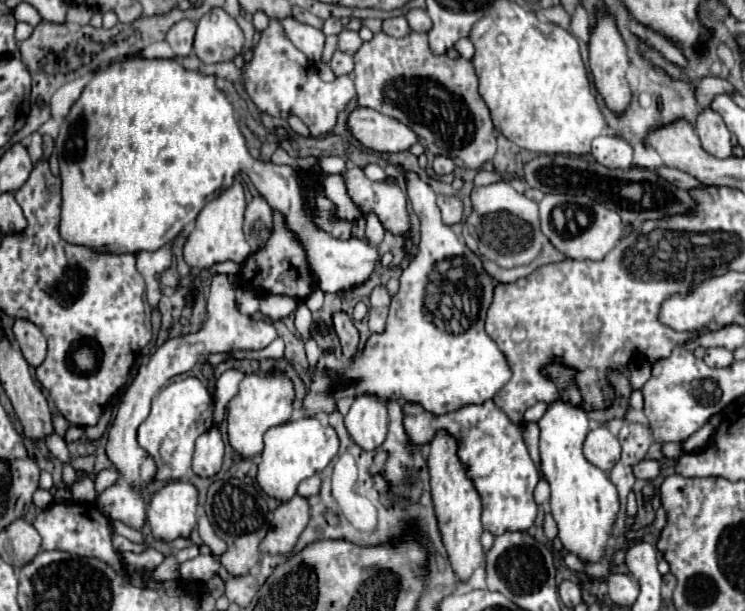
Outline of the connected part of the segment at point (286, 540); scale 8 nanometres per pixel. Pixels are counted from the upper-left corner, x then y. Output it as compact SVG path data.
M294 495L292 499L278 505L274 511L272 527L260 543L260 551L270 555L290 555L300 533L310 521L308 499Z

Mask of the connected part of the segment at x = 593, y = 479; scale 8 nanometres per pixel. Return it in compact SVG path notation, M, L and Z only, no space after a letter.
M554 401L546 415L538 421L542 473L550 483L550 511L558 525L558 539L564 549L578 555L582 563L602 561L612 525L620 511L620 499L608 475L586 461L582 443L588 433L588 415L578 405Z

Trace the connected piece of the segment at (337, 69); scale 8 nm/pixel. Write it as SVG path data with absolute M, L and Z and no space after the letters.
M336 51L332 61L330 61L330 69L336 73L336 75L348 75L352 69L354 69L354 61L350 55L342 53L342 51Z

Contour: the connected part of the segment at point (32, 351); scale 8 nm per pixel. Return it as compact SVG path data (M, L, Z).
M16 319L14 337L30 367L38 367L46 357L46 337L42 331L26 319Z

